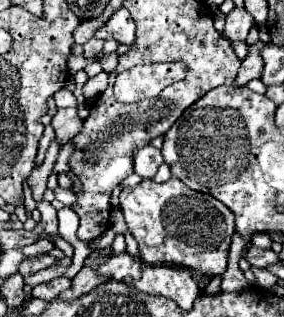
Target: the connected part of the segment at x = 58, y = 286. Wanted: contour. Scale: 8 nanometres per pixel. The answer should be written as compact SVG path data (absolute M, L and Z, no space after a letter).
M56 277L56 279L48 281L48 283L36 285L36 287L32 289L32 297L44 299L44 301L52 301L52 299L58 297L60 291L70 289L70 285L72 285L72 279L68 279L68 277Z

